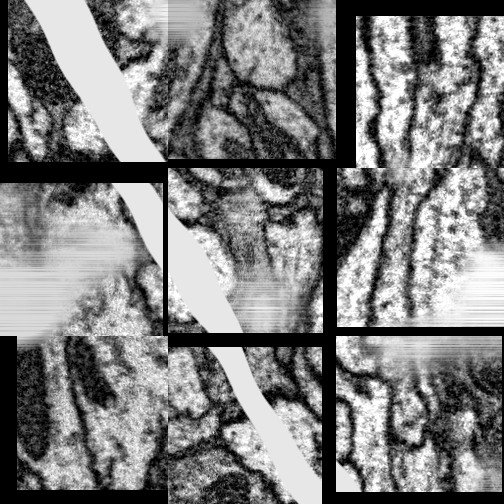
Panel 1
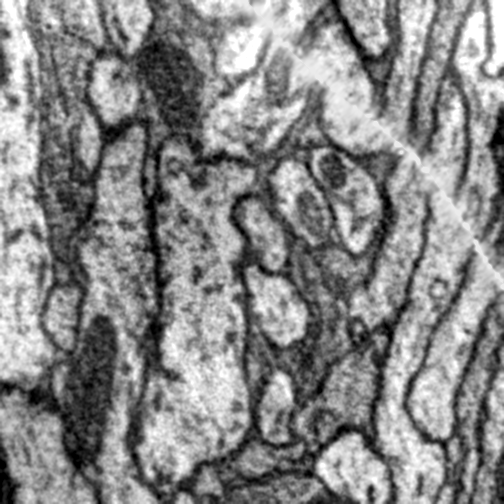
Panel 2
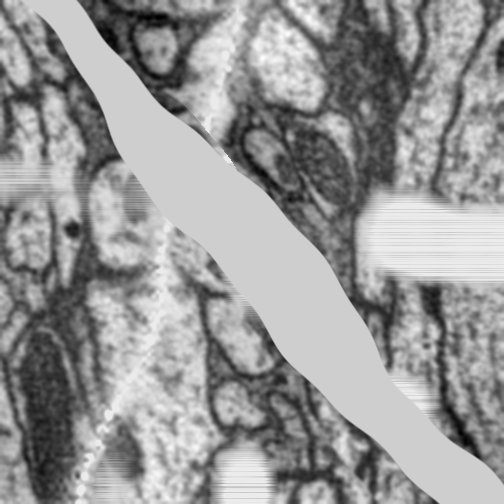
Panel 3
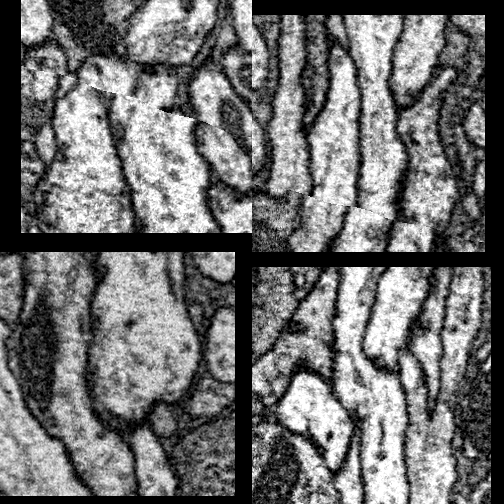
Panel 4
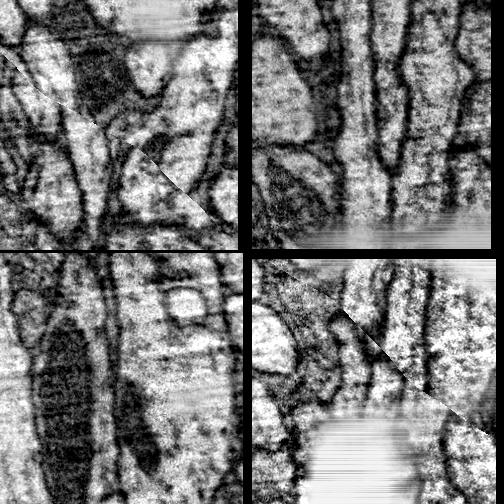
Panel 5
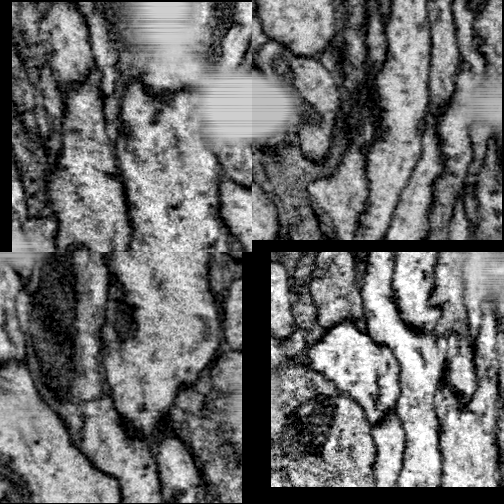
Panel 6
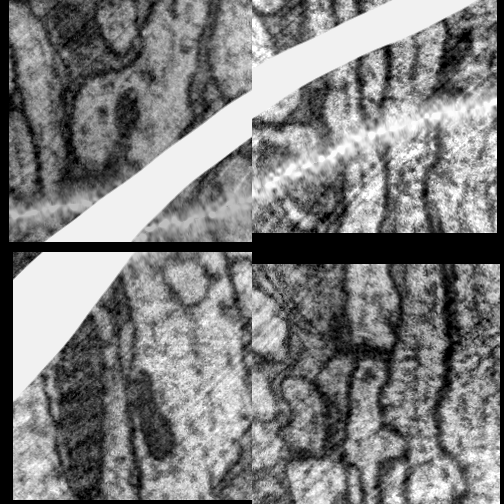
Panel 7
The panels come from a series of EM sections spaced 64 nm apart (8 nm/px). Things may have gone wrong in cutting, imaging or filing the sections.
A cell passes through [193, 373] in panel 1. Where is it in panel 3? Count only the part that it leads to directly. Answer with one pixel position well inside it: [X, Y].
[231, 402]

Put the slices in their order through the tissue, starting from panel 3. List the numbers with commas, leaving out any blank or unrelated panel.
3, 7, 5, 1, 6, 2, 4

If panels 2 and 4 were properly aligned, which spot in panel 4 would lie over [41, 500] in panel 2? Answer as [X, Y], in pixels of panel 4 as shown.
[5, 468]

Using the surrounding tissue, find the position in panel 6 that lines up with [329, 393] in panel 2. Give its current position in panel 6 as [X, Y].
[320, 276]

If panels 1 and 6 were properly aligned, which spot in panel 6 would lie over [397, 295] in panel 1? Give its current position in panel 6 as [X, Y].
[452, 264]

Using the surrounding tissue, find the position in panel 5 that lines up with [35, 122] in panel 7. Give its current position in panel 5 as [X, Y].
[82, 188]

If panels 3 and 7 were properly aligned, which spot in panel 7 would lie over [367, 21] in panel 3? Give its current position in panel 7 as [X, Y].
[313, 8]

